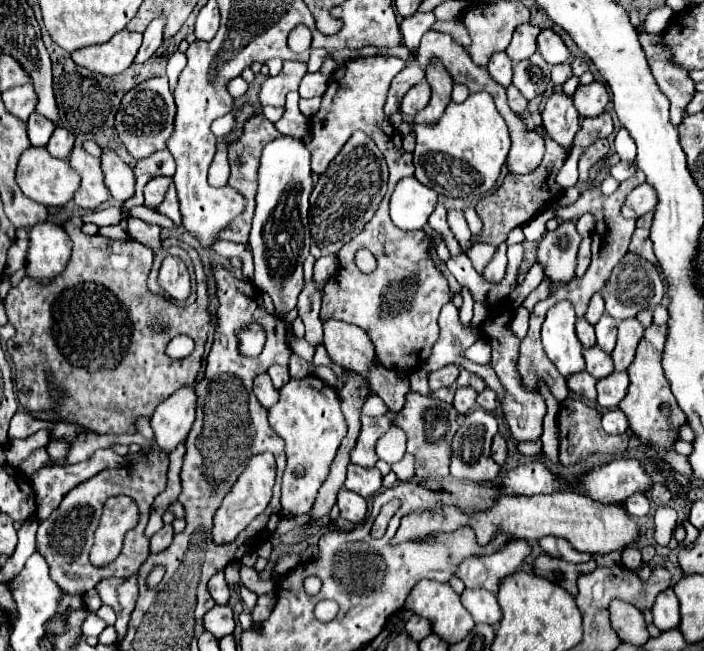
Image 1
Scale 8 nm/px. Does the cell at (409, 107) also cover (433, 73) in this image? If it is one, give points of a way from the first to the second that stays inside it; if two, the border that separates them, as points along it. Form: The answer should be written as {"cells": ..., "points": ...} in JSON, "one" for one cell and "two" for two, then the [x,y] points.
{"cells":"two","points":[[412,121],[430,102],[431,89],[425,80]]}

